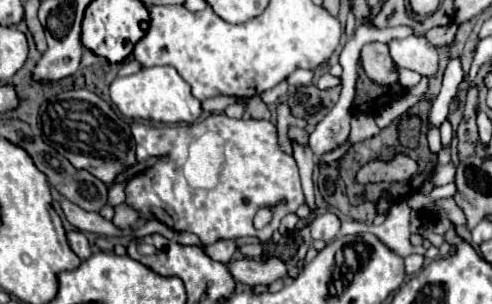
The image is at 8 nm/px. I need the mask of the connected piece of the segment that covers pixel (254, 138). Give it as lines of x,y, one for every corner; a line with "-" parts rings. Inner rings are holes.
217,115
211,119
193,123
193,125
175,125
175,127
151,127
143,123
133,123
133,137
137,141
137,161
147,157
167,157
165,163
157,163
147,171
127,183
127,203
137,209
141,215
153,213
161,223
175,231
189,231
199,235
203,245
215,243
217,239
237,239
237,237
255,237
261,243
271,239
271,229
279,227
283,215
297,211
305,201
301,191
301,179
297,163
291,155
283,153
277,145
275,125
271,121
255,119
235,119
235,135
225,137
225,163
221,171
213,173
213,183
195,187
185,177
185,163
189,159
189,145
203,135
207,129
221,127
-
261,207
271,207
273,219
261,231
253,227
253,217

